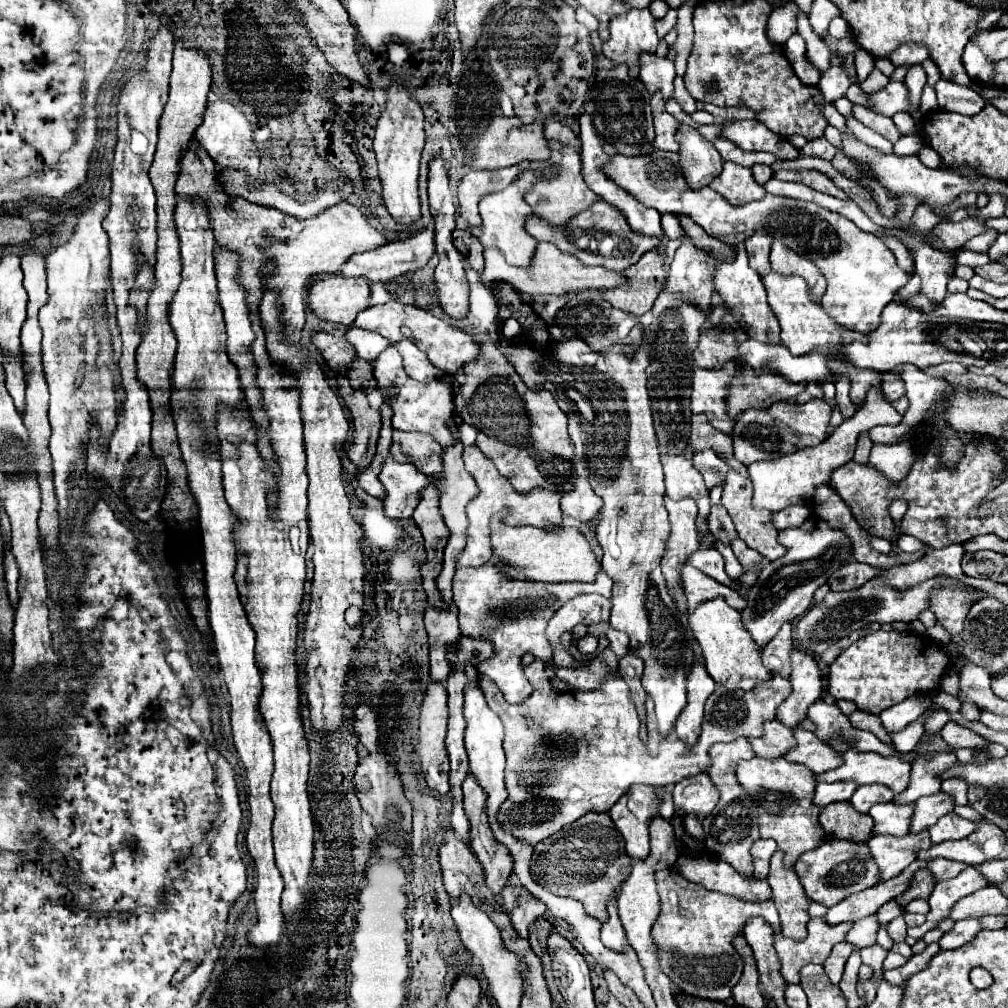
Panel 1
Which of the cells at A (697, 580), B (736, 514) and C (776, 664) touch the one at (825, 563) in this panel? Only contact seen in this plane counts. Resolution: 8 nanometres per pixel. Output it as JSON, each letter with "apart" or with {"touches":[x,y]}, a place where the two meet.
{"A":{"touches":[745,604]},"B":{"touches":[783,545]},"C":{"touches":[777,632]}}

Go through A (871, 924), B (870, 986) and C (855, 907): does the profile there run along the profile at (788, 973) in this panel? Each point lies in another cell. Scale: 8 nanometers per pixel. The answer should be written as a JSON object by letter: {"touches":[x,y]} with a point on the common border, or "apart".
{"A":{"touches":[848,931]},"B":"apart","C":{"touches":[836,923]}}

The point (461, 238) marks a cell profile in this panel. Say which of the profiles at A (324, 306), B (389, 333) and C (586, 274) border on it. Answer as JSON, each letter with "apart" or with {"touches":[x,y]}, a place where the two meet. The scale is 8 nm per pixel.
{"A":"apart","B":"apart","C":{"touches":[483,261]}}

